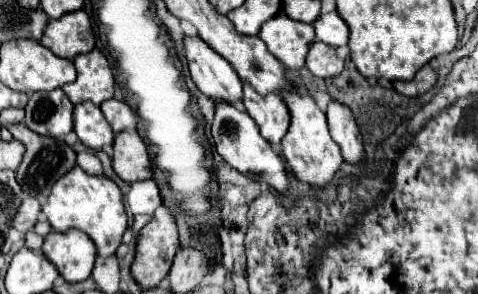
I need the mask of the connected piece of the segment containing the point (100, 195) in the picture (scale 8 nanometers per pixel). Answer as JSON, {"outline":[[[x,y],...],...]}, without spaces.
{"outline":[[[78,165],[54,183],[48,203],[42,207],[42,213],[48,217],[50,225],[58,233],[66,233],[70,229],[84,231],[94,241],[98,257],[114,255],[128,227],[128,217],[122,205],[122,193],[118,185],[108,177],[88,175]]]}

